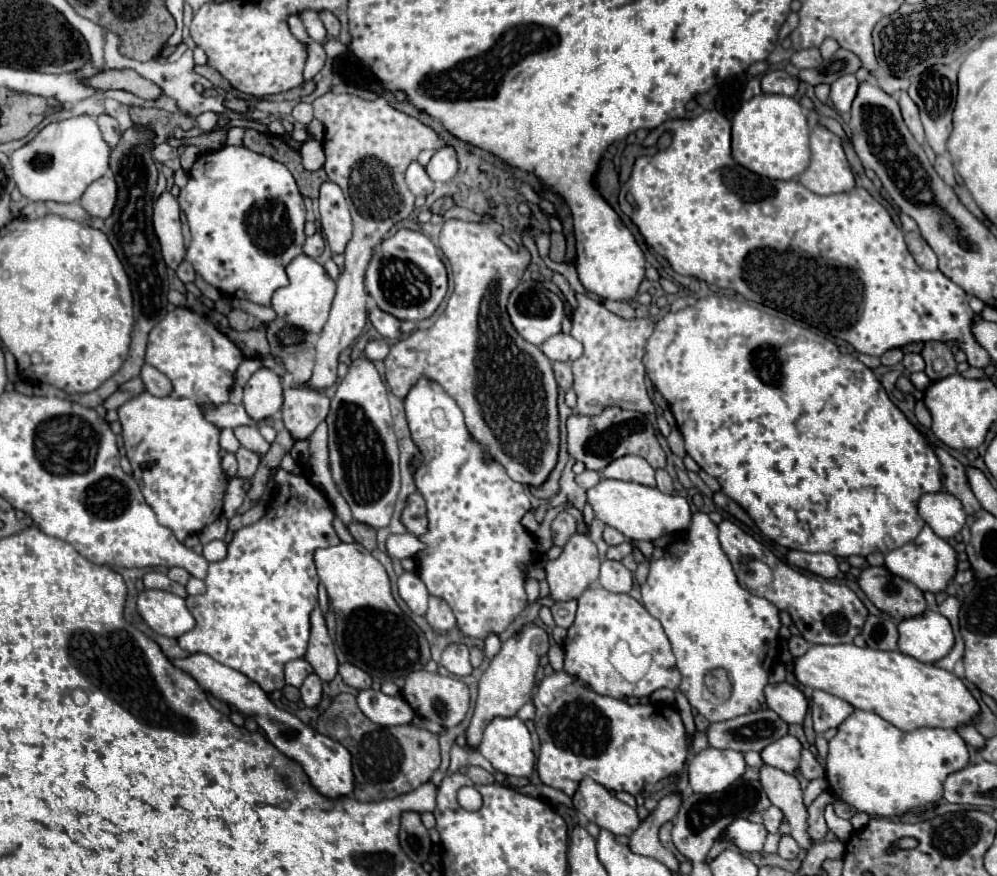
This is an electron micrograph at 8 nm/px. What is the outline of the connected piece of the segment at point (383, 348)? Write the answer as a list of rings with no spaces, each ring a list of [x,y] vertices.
[[[377,339],[369,341],[369,345],[365,347],[365,355],[367,355],[369,359],[373,359],[373,361],[383,361],[383,359],[389,355],[389,345],[387,345],[387,341],[377,341]]]

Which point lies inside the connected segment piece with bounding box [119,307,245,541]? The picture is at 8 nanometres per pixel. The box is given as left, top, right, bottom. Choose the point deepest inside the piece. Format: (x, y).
(174, 452)

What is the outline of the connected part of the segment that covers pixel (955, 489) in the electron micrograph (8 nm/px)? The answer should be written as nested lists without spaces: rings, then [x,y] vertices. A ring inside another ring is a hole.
[[[933,445],[935,449],[935,455],[939,457],[939,463],[941,463],[941,475],[943,475],[943,487],[953,493],[965,507],[965,511],[971,515],[971,513],[977,513],[981,509],[981,503],[975,499],[973,491],[969,489],[969,483],[967,483],[967,477],[965,477],[965,471],[963,471],[963,465],[953,459],[945,449]]]

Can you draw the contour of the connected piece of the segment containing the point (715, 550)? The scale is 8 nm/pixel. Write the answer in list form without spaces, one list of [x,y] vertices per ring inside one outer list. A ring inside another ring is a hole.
[[[697,511],[685,537],[665,551],[665,557],[651,561],[649,577],[641,585],[641,597],[645,609],[661,621],[673,645],[677,669],[683,675],[679,689],[691,707],[711,723],[757,711],[765,703],[763,687],[767,685],[769,671],[779,659],[779,609],[737,583],[731,561],[717,539],[717,525],[707,513]],[[715,667],[725,667],[733,681],[731,699],[723,705],[711,705],[701,697],[703,677]]]

